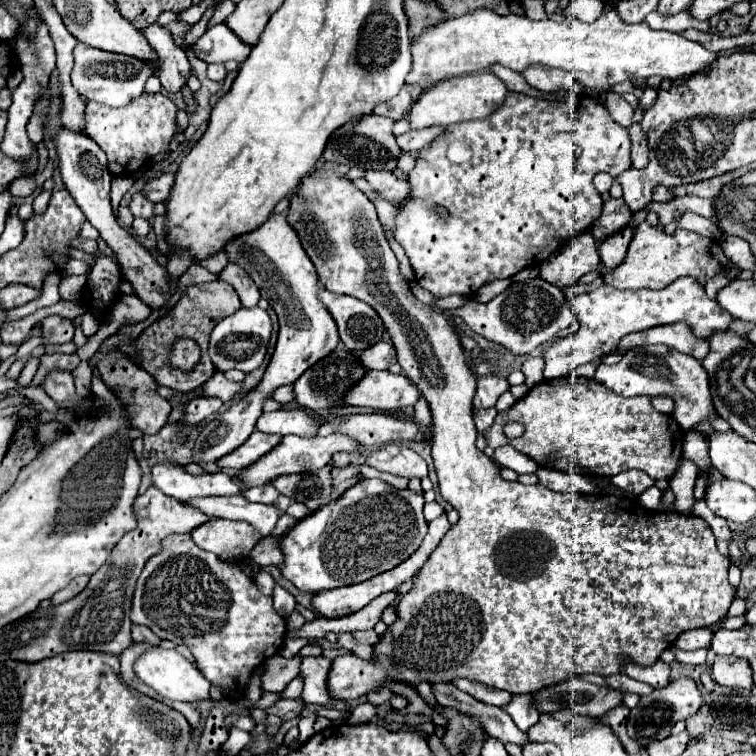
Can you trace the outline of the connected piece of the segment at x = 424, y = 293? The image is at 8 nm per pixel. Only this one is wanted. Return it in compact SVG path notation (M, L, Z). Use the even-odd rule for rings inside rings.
M417 282L411 284L411 292L421 302L427 305L432 305L435 300L435 296L429 291L423 289Z

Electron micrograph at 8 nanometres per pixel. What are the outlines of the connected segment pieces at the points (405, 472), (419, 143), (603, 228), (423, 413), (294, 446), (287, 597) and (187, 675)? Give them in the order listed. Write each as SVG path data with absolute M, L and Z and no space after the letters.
M389 444L381 450L375 450L369 454L367 464L381 470L381 472L389 472L395 476L403 476L403 478L425 478L427 476L427 464L425 460L413 452L411 448L399 446L399 444Z
M429 126L429 128L421 128L421 130L409 130L407 134L397 136L397 142L405 150L421 150L423 146L431 144L437 136L441 136L443 132L445 132L445 128L441 128L441 126Z
M609 198L605 204L603 204L603 212L601 212L601 218L595 222L595 228L591 230L591 234L595 236L597 242L603 242L607 240L609 236L621 232L623 228L627 228L629 220L631 220L631 210L629 206L625 204L623 198Z
M421 398L419 400L419 404L415 406L415 422L417 424L421 424L421 426L431 426L431 410L429 410L429 404L427 404L427 400L425 398Z
M335 432L335 434L329 434L329 436L313 436L313 438L301 438L301 436L285 436L281 440L281 444L277 444L277 448L273 452L269 452L269 456L263 456L259 460L259 464L255 466L249 466L247 470L241 472L241 480L247 484L247 488L251 486L263 486L263 484L269 484L269 480L281 476L281 474L297 474L297 472L311 472L311 470L317 470L321 466L325 466L335 452L355 452L361 444L351 438L349 434L341 434L341 432Z
M275 584L273 588L273 606L277 608L277 612L281 612L281 616L289 618L291 612L295 610L295 598L291 594L287 594L287 590L283 590L279 584Z
M155 646L153 650L145 652L137 662L135 662L135 674L151 686L159 696L169 698L169 700L181 700L181 702L199 702L199 700L209 700L211 694L211 684L201 676L201 672L179 652L175 650L165 650Z

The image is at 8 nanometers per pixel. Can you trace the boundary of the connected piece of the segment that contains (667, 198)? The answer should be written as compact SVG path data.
M657 186L652 191L653 201L661 202L661 204L663 204L663 202L671 202L671 200L675 200L675 198L677 198L677 196L665 186Z

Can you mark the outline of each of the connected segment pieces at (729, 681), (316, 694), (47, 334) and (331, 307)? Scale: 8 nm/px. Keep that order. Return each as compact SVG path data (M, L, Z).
M717 656L713 662L713 680L727 688L751 688L751 666L745 658L737 656Z
M325 656L319 658L305 658L301 664L301 676L305 678L305 686L303 686L303 694L301 698L307 704L321 704L321 706L329 706L329 704L337 704L339 700L331 696L327 680L329 680L329 670L331 670L331 660Z
M47 316L41 322L41 346L59 346L59 344L67 344L73 340L73 332L75 326L71 320L61 318L61 316Z
M325 288L319 292L319 300L335 318L339 338L347 346L347 350L363 352L383 338L383 320L367 302L345 294L333 294Z

